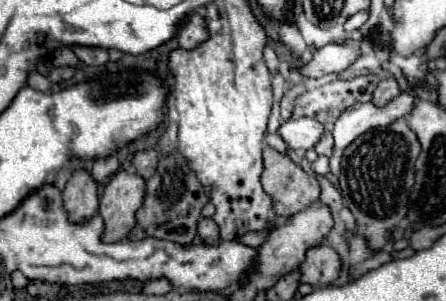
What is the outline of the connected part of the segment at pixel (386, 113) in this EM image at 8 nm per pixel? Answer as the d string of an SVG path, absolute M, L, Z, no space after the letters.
M401 94L395 98L395 102L389 102L385 108L377 108L371 102L365 104L355 104L347 108L333 124L333 140L335 140L335 150L345 150L359 134L377 128L377 126L387 126L395 118L405 116L413 106L413 98L407 94Z

